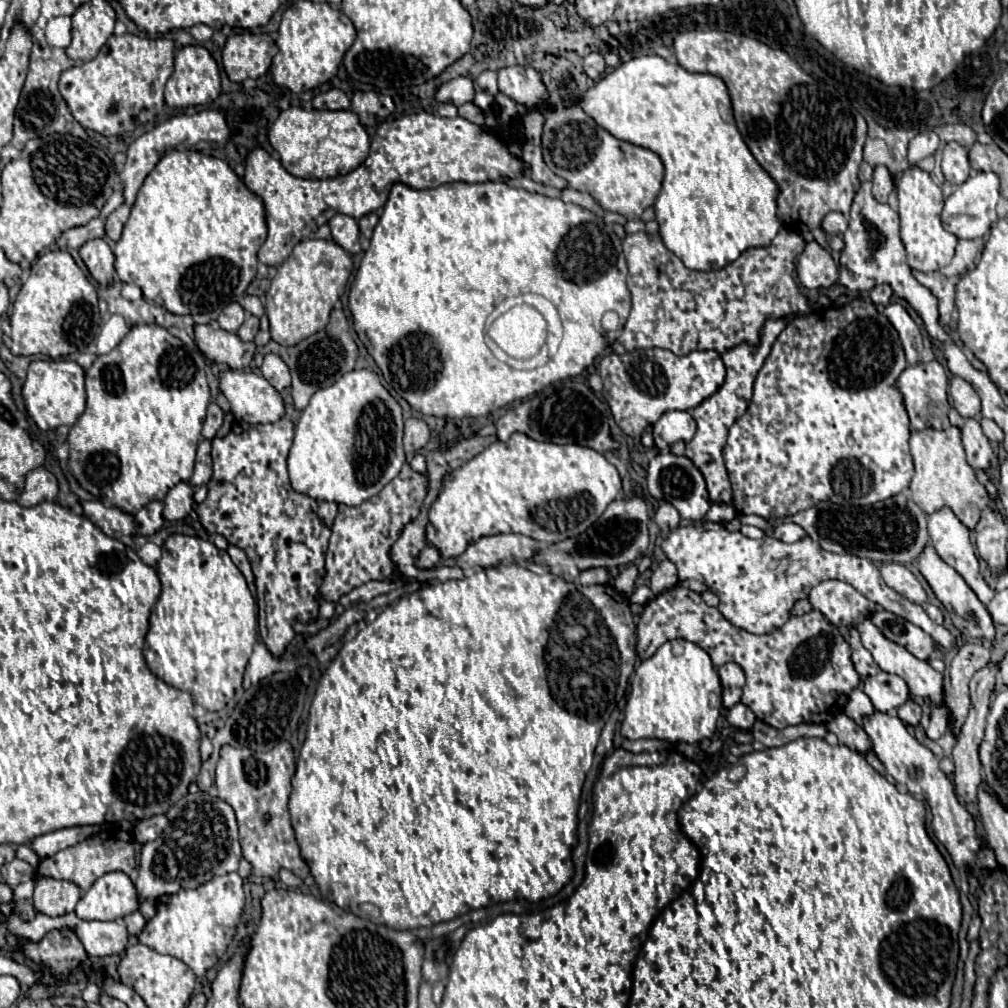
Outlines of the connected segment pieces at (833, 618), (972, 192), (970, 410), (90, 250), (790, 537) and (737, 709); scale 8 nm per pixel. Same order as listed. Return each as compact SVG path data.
M826 580L810 590L810 604L834 626L852 628L870 616L870 602L848 582Z
M974 172L946 200L944 210L942 210L942 226L958 238L972 240L972 238L984 236L994 226L994 222L998 222L998 216L996 216L996 204L1000 198L998 188L1000 188L1000 178L994 172Z
M952 376L948 394L952 398L952 406L960 412L962 418L972 418L980 414L980 398L964 378Z
M102 238L88 240L80 248L80 258L84 260L88 272L92 274L92 278L100 286L112 284L112 278L114 278L114 252L110 250L110 246Z
M786 524L786 526L776 526L776 536L784 542L794 542L800 540L806 532L798 524Z
M736 704L736 706L732 706L732 708L728 710L726 720L728 720L732 726L736 726L736 728L750 730L752 724L756 722L756 716L752 714L752 710L750 710L748 706L744 706L744 704Z

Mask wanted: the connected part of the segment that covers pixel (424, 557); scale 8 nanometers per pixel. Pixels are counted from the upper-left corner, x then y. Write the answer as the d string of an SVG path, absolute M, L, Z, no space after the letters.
M426 546L426 548L420 552L416 566L418 566L418 568L434 568L438 562L440 562L440 552L438 552L436 548L432 548L432 546Z

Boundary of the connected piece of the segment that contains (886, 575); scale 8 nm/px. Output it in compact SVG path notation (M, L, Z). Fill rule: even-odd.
M882 564L880 574L884 578L884 582L894 588L898 594L906 596L908 600L916 602L916 604L924 604L926 602L926 592L922 588L922 584L918 582L918 578L902 564Z

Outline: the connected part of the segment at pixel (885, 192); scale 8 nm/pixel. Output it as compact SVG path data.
M876 166L874 168L874 178L872 178L872 194L878 202L886 202L890 192L894 190L894 180L892 180L892 174L886 166Z

